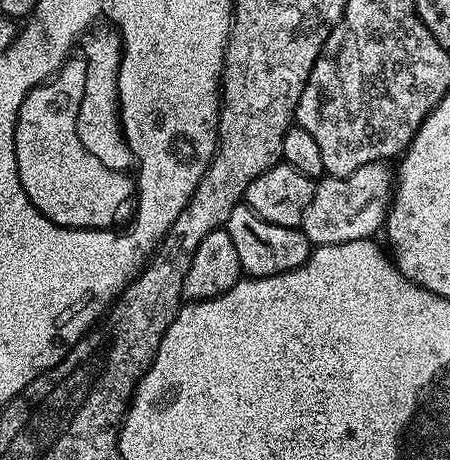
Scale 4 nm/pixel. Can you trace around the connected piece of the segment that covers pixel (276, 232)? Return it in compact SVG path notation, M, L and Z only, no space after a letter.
M245 202L232 209L224 230L232 237L232 245L236 245L236 257L240 257L243 272L255 279L288 273L304 265L312 250L310 238L301 229L272 225L272 221L261 219Z

